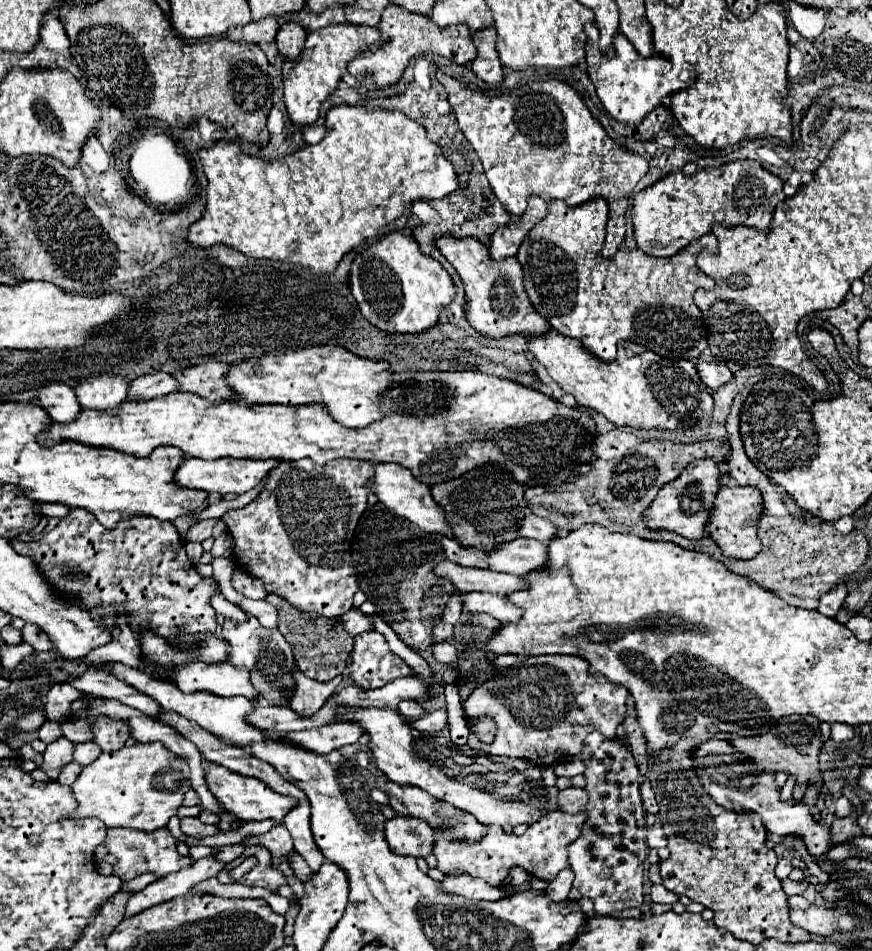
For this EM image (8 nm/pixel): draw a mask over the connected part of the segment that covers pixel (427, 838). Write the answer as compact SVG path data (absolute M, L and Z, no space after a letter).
M396 814L394 818L386 820L384 834L390 848L394 848L394 852L398 854L416 858L432 852L432 842L434 842L432 828L428 826L428 822L420 818Z

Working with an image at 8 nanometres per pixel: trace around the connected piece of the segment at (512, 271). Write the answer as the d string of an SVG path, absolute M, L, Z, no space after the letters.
M442 238L442 240L436 240L436 246L438 250L442 252L442 256L456 268L458 276L462 278L464 282L464 288L466 288L466 320L470 322L470 326L480 332L482 336L486 338L504 338L504 336L516 336L516 334L522 334L522 336L544 336L550 326L546 324L546 320L542 320L542 316L538 316L538 312L534 312L534 306L530 304L526 292L524 292L524 286L522 286L522 268L518 264L516 258L506 258L502 262L494 262L488 254L488 248L484 244L480 244L478 240L450 240L450 238Z

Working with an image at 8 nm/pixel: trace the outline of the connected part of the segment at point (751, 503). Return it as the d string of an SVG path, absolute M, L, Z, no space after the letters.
M732 486L732 488L720 488L714 508L710 512L710 522L708 522L708 534L712 540L722 548L726 556L732 558L754 558L760 550L760 538L756 534L758 530L758 520L764 512L762 506L762 494L754 486Z

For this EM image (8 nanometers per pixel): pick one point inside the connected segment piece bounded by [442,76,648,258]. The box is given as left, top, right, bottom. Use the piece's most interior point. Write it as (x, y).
(511, 133)

